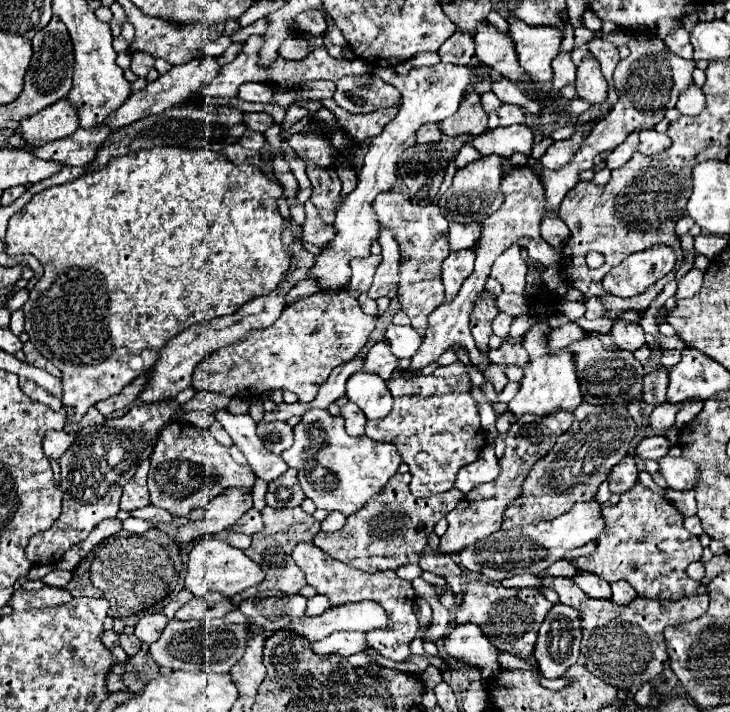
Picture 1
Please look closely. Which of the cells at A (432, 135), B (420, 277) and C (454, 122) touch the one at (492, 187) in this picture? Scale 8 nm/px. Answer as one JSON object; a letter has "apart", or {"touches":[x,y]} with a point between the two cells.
{"A":"apart","B":{"touches":[441,213]},"C":"apart"}

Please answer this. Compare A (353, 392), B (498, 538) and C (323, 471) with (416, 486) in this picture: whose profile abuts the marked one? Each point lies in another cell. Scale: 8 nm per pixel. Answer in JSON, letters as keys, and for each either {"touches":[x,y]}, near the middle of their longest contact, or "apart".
{"A":{"touches":[391,407]},"B":"apart","C":{"touches":[387,442]}}

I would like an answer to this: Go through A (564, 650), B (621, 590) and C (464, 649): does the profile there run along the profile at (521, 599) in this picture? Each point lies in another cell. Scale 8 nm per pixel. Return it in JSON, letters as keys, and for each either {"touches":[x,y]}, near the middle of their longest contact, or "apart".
{"A":{"touches":[539,627]},"B":"apart","C":{"touches":[482,631]}}

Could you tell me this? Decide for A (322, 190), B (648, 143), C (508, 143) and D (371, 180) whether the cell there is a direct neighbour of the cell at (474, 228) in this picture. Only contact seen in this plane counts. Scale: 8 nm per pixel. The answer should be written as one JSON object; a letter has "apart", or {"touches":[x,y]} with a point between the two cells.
{"A":"apart","B":"apart","C":"apart","D":"apart"}

